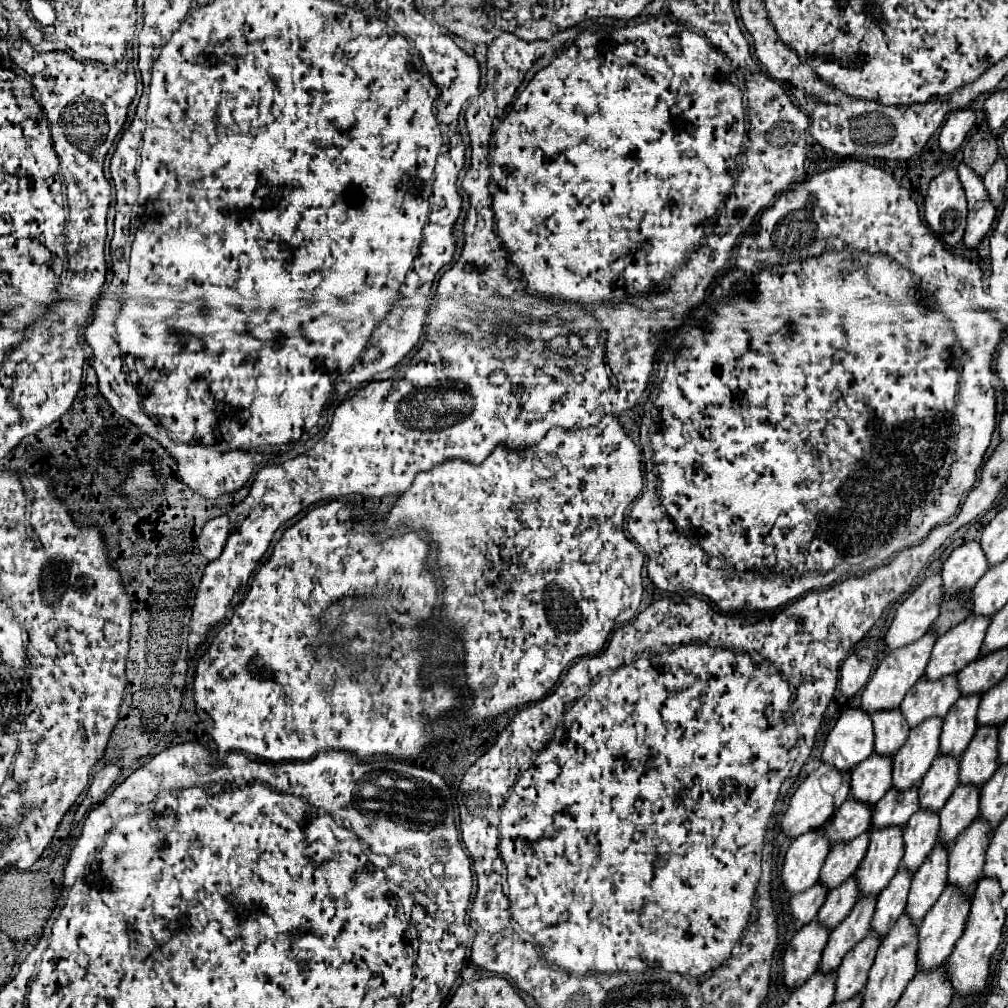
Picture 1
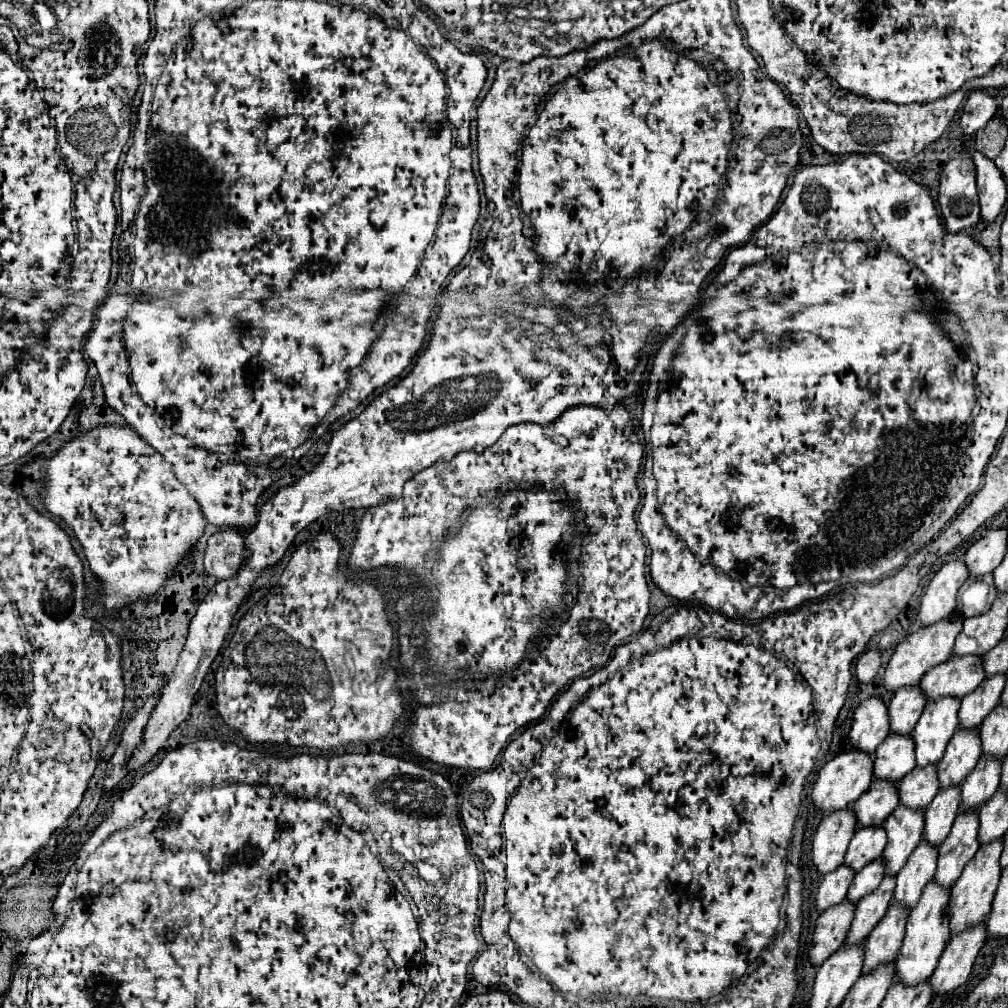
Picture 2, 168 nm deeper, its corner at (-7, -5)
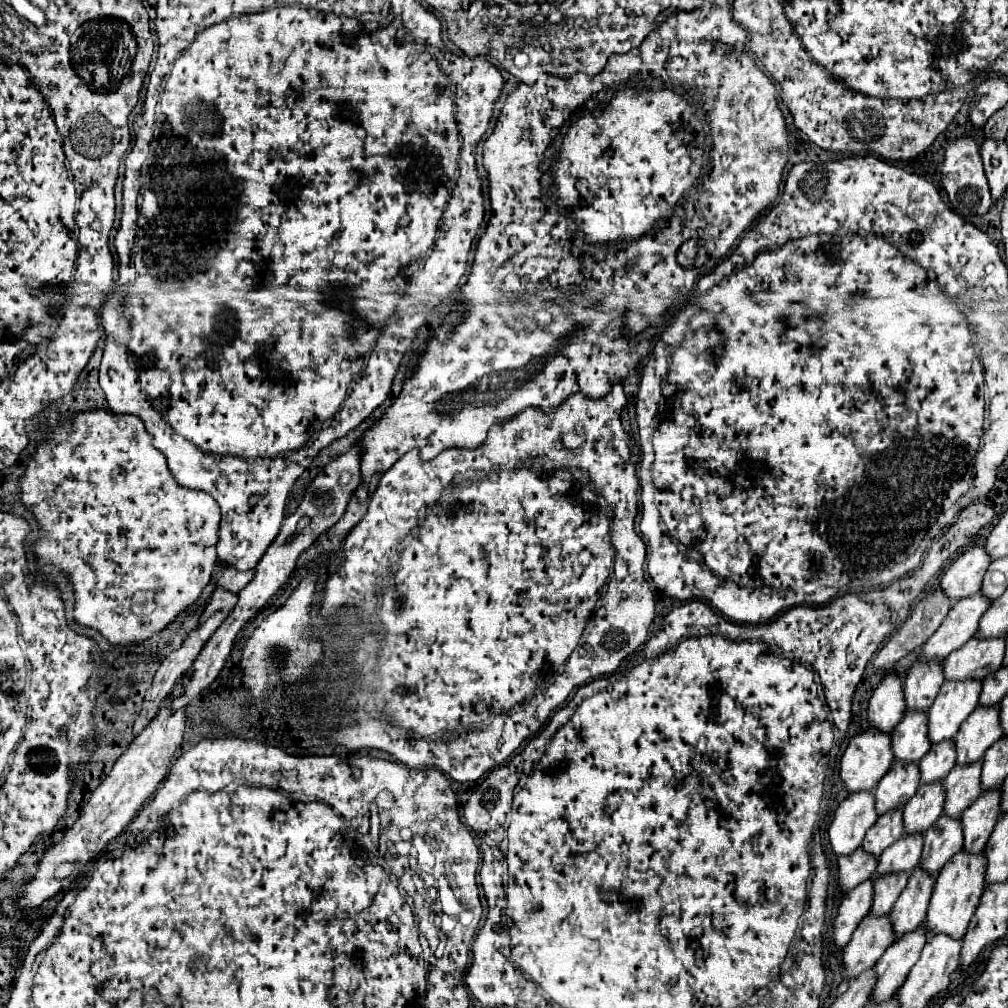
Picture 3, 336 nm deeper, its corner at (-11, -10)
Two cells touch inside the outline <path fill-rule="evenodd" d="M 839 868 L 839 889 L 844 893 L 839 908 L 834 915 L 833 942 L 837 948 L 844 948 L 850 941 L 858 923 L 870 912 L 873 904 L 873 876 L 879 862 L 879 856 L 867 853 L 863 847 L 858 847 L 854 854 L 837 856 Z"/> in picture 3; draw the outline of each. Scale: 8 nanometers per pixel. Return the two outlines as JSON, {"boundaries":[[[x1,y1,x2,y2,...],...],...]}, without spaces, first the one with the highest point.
{"boundaries":[[[858,847,854,854,837,856,839,868,839,889,845,893,854,889,856,885,875,876,875,868,879,856,867,853,863,847]],[[866,879,851,891,844,893,833,920,833,942,837,948,844,948,848,944,858,923,870,912,873,893,872,879]]]}

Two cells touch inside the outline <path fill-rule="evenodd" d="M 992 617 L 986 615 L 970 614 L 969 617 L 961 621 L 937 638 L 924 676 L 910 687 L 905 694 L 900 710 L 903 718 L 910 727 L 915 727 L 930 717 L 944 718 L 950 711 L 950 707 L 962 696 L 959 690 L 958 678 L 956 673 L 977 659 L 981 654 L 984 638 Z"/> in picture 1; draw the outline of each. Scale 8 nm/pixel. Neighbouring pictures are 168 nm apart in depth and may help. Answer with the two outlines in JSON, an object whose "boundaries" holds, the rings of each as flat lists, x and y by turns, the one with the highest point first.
{"boundaries":[[[970,614,937,638,924,678,939,679,956,674,981,654,984,638,992,617]],[[956,674,935,680,921,676,905,694,900,710,907,724,915,727,930,717,944,718,960,696,962,693]]]}

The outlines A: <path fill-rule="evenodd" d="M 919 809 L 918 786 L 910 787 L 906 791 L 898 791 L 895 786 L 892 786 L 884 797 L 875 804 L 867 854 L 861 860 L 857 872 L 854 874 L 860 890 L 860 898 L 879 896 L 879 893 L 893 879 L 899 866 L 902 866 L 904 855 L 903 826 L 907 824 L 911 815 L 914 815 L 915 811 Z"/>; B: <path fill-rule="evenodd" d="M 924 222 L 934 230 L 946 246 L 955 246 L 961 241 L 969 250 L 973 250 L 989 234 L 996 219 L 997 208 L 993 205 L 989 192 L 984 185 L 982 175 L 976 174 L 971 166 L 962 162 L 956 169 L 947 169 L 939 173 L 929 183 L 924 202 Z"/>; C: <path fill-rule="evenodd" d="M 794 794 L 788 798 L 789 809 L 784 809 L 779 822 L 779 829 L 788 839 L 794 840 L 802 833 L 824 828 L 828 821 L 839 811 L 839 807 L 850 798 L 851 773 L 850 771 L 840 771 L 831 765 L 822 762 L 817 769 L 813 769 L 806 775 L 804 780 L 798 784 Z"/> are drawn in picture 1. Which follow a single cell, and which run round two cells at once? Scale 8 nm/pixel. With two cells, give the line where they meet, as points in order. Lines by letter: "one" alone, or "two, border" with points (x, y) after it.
A: two, border (902, 827), (888, 825), (872, 829)
B: two, border (956, 169), (967, 203), (966, 225), (962, 240)
C: one

